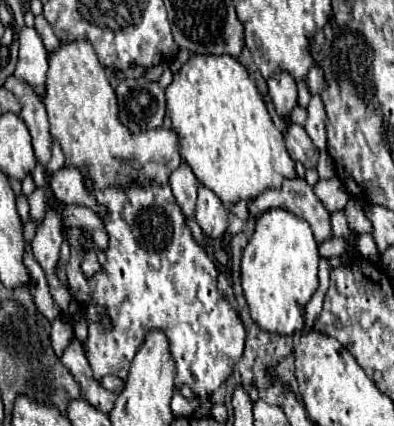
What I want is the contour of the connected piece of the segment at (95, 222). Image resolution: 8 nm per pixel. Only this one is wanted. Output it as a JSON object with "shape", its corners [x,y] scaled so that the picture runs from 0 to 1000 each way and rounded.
{"shape":[[[152,479],[152,507],[162,526],[188,526],[203,535],[218,535],[223,545],[239,549],[239,563],[254,582],[269,582],[269,540],[259,535],[259,516],[218,484],[168,484]]]}

